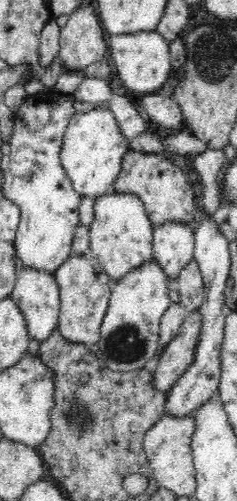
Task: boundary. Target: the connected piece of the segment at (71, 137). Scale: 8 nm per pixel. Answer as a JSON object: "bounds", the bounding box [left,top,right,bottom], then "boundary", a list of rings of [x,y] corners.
{"bounds":[59,107,130,199],"boundary":[[[95,107],[87,112],[77,110],[71,117],[63,135],[59,156],[74,189],[82,197],[97,199],[114,186],[123,155],[129,148],[130,141],[121,134],[114,114],[109,109]]]}

